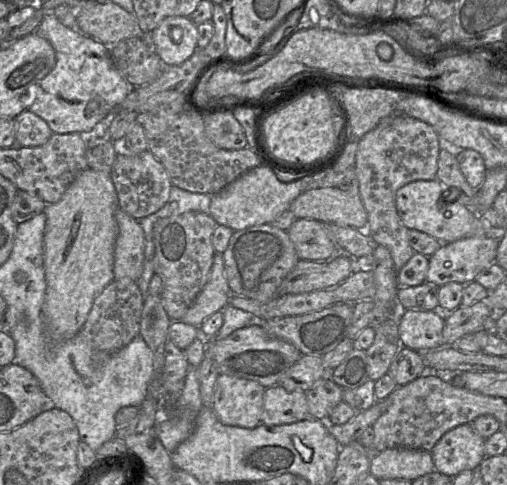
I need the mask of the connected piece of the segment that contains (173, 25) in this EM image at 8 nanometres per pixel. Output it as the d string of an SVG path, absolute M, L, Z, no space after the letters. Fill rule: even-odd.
M169 16L151 31L154 51L164 66L180 65L198 49L197 25L190 17Z

